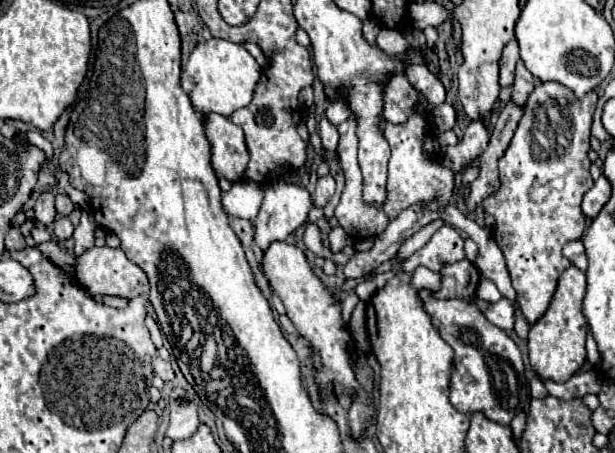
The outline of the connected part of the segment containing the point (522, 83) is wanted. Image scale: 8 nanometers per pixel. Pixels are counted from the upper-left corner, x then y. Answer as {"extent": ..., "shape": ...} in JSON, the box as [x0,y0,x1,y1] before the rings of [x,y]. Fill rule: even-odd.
{"extent":[512,59,536,105],"shape":[[[520,59],[518,65],[516,65],[516,81],[512,85],[512,99],[514,99],[514,103],[524,105],[528,95],[532,93],[534,85],[536,85],[536,81],[534,81],[532,73],[524,67],[524,61]]]}

